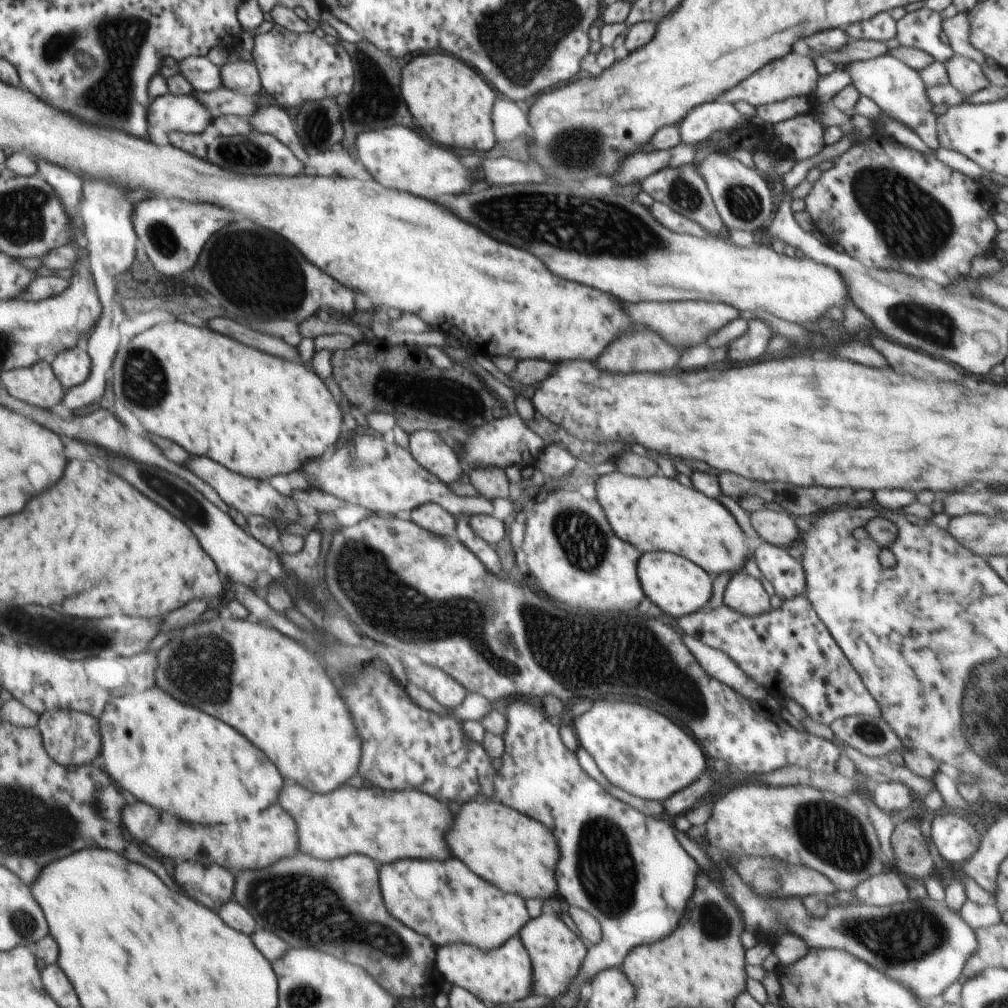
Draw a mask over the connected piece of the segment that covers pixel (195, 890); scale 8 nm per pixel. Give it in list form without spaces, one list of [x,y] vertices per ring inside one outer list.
[[[182,862],[176,866],[174,870],[174,878],[180,884],[180,888],[184,890],[184,894],[188,898],[198,900],[200,904],[204,904],[215,913],[219,912],[219,908],[228,901],[233,899],[233,890],[235,887],[235,876],[224,867],[218,865],[205,865],[200,862]]]

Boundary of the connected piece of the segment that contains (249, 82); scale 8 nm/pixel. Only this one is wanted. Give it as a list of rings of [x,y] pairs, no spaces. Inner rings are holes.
[[[249,59],[229,62],[220,69],[222,87],[251,97],[259,94],[262,88],[259,70]]]

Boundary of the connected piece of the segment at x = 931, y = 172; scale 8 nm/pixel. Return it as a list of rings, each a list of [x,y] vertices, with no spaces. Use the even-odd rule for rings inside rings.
[[[872,136],[869,138],[868,143],[854,144],[844,154],[833,160],[834,167],[822,172],[821,178],[814,183],[810,194],[803,198],[805,200],[805,210],[809,212],[817,229],[821,233],[823,232],[823,235],[827,237],[830,243],[843,246],[846,253],[860,261],[865,267],[884,270],[886,266],[890,266],[892,270],[902,270],[902,272],[908,272],[910,276],[916,276],[916,278],[928,278],[939,285],[952,286],[952,284],[957,284],[960,278],[965,280],[966,277],[973,273],[971,262],[974,256],[997,252],[995,238],[999,230],[993,217],[995,212],[994,196],[982,186],[980,180],[972,180],[967,175],[945,166],[932,153],[921,153],[920,151],[891,143],[886,137]]]

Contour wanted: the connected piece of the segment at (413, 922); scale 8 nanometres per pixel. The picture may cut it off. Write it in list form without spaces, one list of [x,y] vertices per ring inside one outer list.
[[[450,858],[446,862],[428,859],[400,860],[400,862],[381,865],[379,883],[388,912],[419,935],[428,937],[436,948],[458,942],[485,951],[494,950],[509,938],[518,935],[519,930],[531,919],[527,906],[520,896],[500,892],[496,886],[478,878],[466,864],[462,864],[458,859]]]

